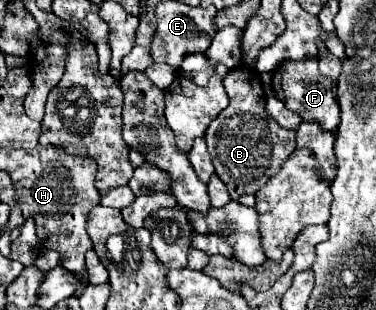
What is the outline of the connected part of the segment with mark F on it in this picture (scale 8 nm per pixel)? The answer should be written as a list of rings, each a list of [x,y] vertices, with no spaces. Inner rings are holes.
[[[317,58],[307,60],[285,60],[279,62],[273,70],[273,92],[277,98],[285,102],[285,106],[293,112],[297,112],[305,122],[319,122],[323,130],[333,132],[339,126],[339,104],[335,98],[335,82],[329,82],[329,78],[321,76],[317,70]]]

